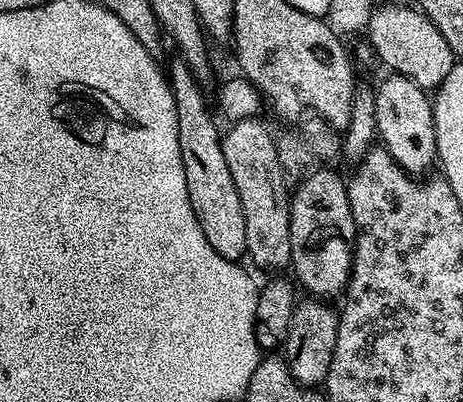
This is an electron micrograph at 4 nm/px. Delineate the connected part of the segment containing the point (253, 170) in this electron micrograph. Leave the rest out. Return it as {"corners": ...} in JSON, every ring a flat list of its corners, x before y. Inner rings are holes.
{"corners":[[242,117,223,135,222,149,244,208,246,250,262,268,286,267,291,263,290,192,279,162,277,141,259,117]]}

